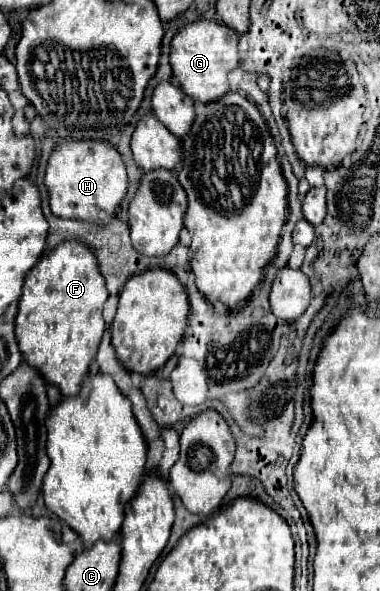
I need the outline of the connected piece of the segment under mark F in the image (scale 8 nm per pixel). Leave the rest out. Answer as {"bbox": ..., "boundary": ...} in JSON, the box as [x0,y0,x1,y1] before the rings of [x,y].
{"bbox":[16,242,108,396],"boundary":[[[64,242],[62,246],[48,250],[42,256],[42,260],[26,274],[16,316],[16,340],[24,360],[30,366],[38,368],[44,380],[58,386],[64,396],[78,394],[82,374],[90,370],[90,362],[96,356],[106,326],[102,316],[106,298],[108,298],[106,280],[98,270],[98,262],[94,262],[94,254],[90,254],[90,250],[82,246],[82,242]]]}

